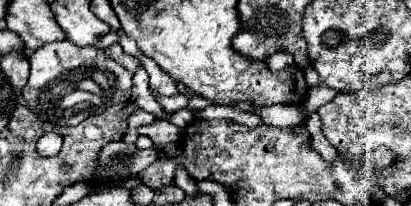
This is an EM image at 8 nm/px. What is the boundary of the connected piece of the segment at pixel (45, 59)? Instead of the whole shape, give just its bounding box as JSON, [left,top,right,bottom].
[22,41,132,125]

